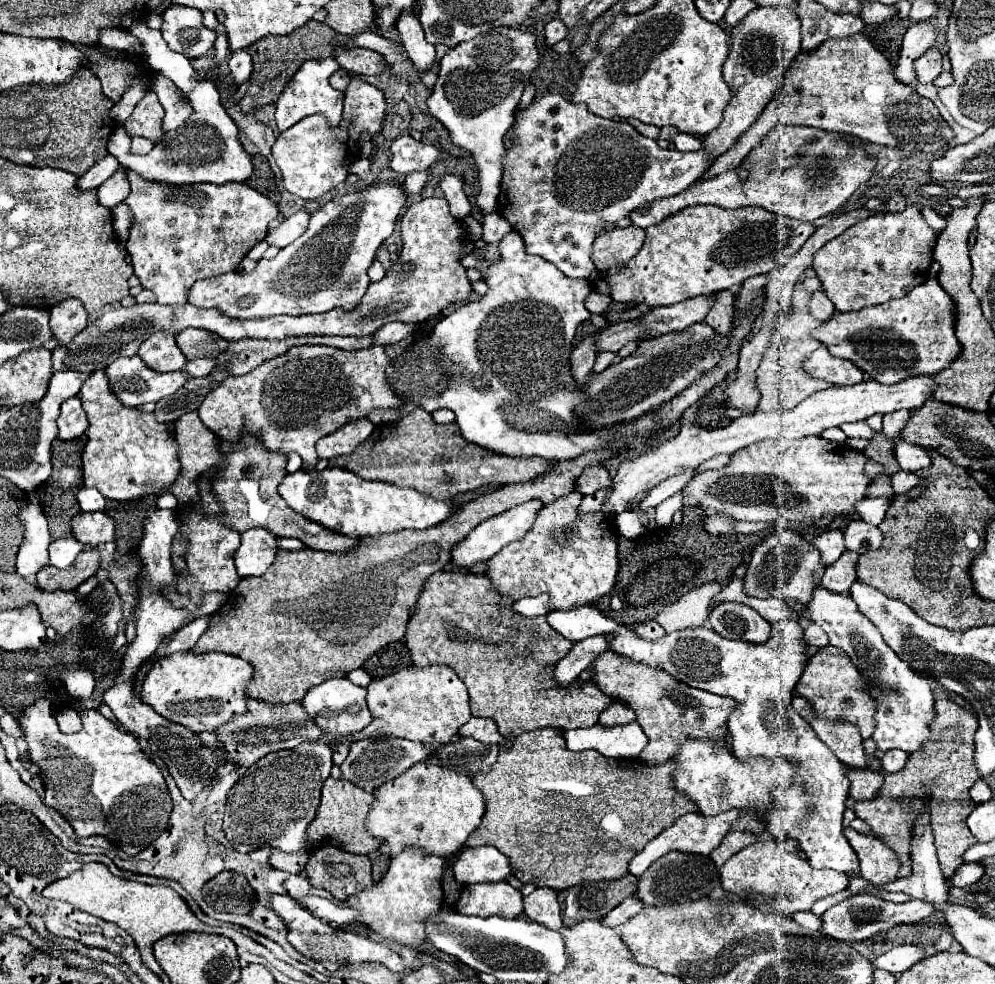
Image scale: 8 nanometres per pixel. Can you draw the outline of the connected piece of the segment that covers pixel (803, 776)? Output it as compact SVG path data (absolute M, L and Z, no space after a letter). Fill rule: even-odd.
M734 577L712 602L710 609L713 609L716 603L736 602L748 605L754 608L763 618L767 618L767 622L771 624L771 634L769 640L765 644L749 644L749 642L729 642L729 640L721 640L717 634L713 636L685 636L685 630L681 632L673 632L673 634L665 634L661 640L657 642L647 642L647 640L637 640L635 632L625 632L625 626L619 626L615 620L605 618L597 608L585 604L585 606L575 606L571 610L551 610L547 614L547 624L559 632L563 638L571 640L571 642L579 642L583 638L601 634L601 632L617 632L617 640L613 640L613 652L637 662L637 664L645 664L651 668L661 668L667 674L671 674L675 680L693 686L693 688L701 688L705 692L717 694L719 696L729 696L733 700L737 700L737 708L733 710L733 716L729 718L729 734L731 734L731 748L733 754L739 760L751 760L751 758L769 758L769 760L793 760L797 764L797 774L793 778L793 784L785 790L781 788L773 788L773 798L769 808L757 816L757 820L765 822L765 832L773 834L775 838L783 840L783 838L791 838L797 842L797 846L801 848L801 852L805 852L809 864L813 868L833 868L837 872L845 872L845 874L857 874L857 854L853 852L849 840L843 834L843 812L845 812L845 804L847 804L847 792L849 792L849 780L845 776L843 764L835 758L835 754L815 736L813 728L791 708L791 698L793 698L793 688L799 680L799 676L805 670L805 664L809 660L807 654L807 644L803 640L803 628L799 626L799 616L793 608L789 608L789 604L785 600L779 598L753 598L747 596L743 592L743 578Z

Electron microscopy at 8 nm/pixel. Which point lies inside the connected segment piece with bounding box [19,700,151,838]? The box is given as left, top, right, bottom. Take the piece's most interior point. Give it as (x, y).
(83, 771)

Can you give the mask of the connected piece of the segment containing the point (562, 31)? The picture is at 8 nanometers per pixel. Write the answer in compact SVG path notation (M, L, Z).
M555 18L555 20L545 24L545 42L549 46L553 46L559 40L563 40L565 36L567 36L567 28L565 28L565 24L561 24L559 18Z

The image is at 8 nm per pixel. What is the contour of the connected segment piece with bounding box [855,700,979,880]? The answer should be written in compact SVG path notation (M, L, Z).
M951 700L935 702L935 720L929 726L929 740L907 758L903 770L889 774L879 770L883 776L883 786L875 800L855 802L855 814L869 824L875 838L887 844L901 860L901 870L897 878L911 876L911 840L915 820L929 812L929 824L933 828L933 838L937 846L937 858L941 864L941 874L951 880L953 872L963 862L963 852L977 840L967 828L967 816L975 810L975 802L969 796L969 788L979 780L977 768L973 768L973 736L977 732L977 718L957 706Z

